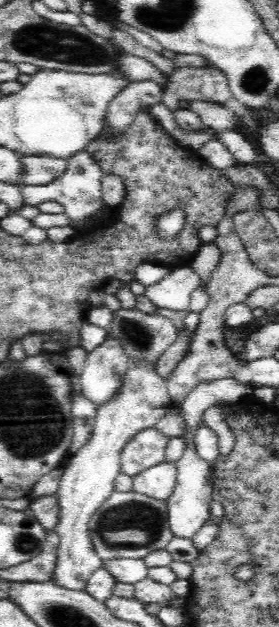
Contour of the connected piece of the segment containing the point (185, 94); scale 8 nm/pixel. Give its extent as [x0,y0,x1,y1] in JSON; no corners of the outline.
[162,67,230,113]

